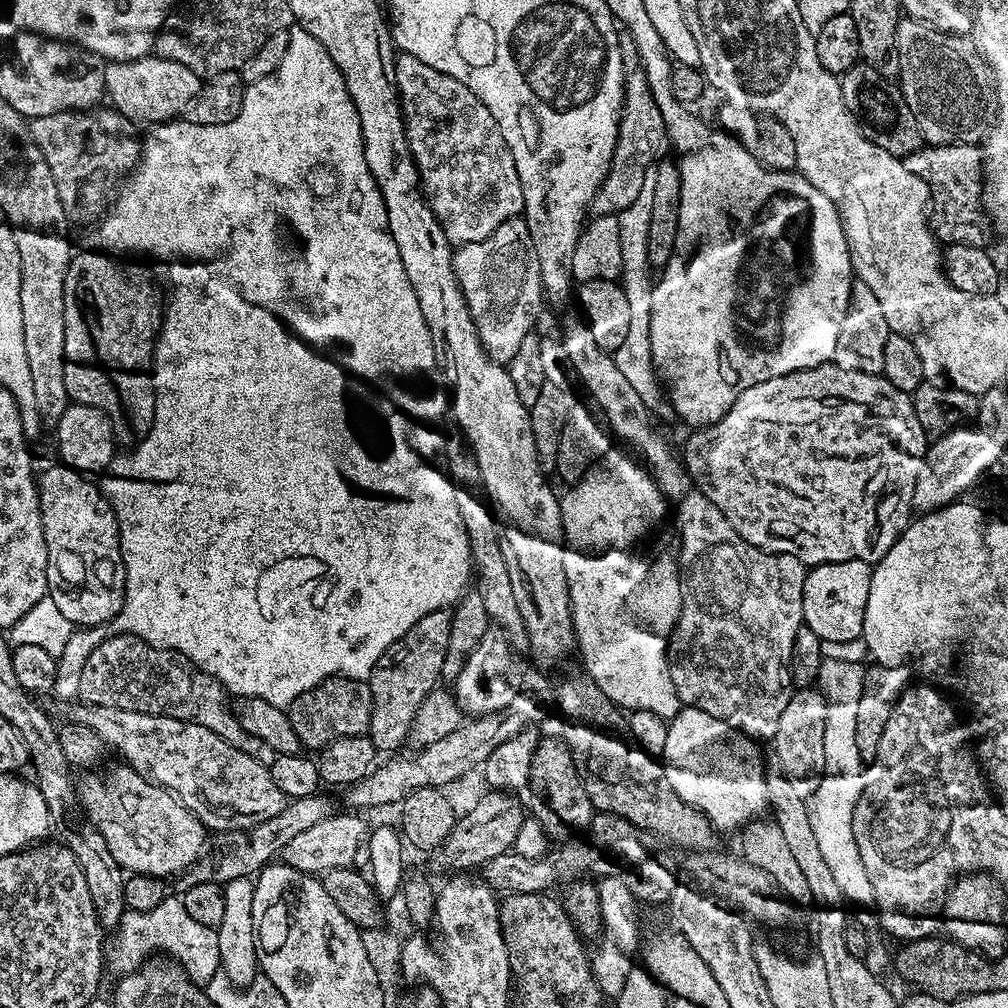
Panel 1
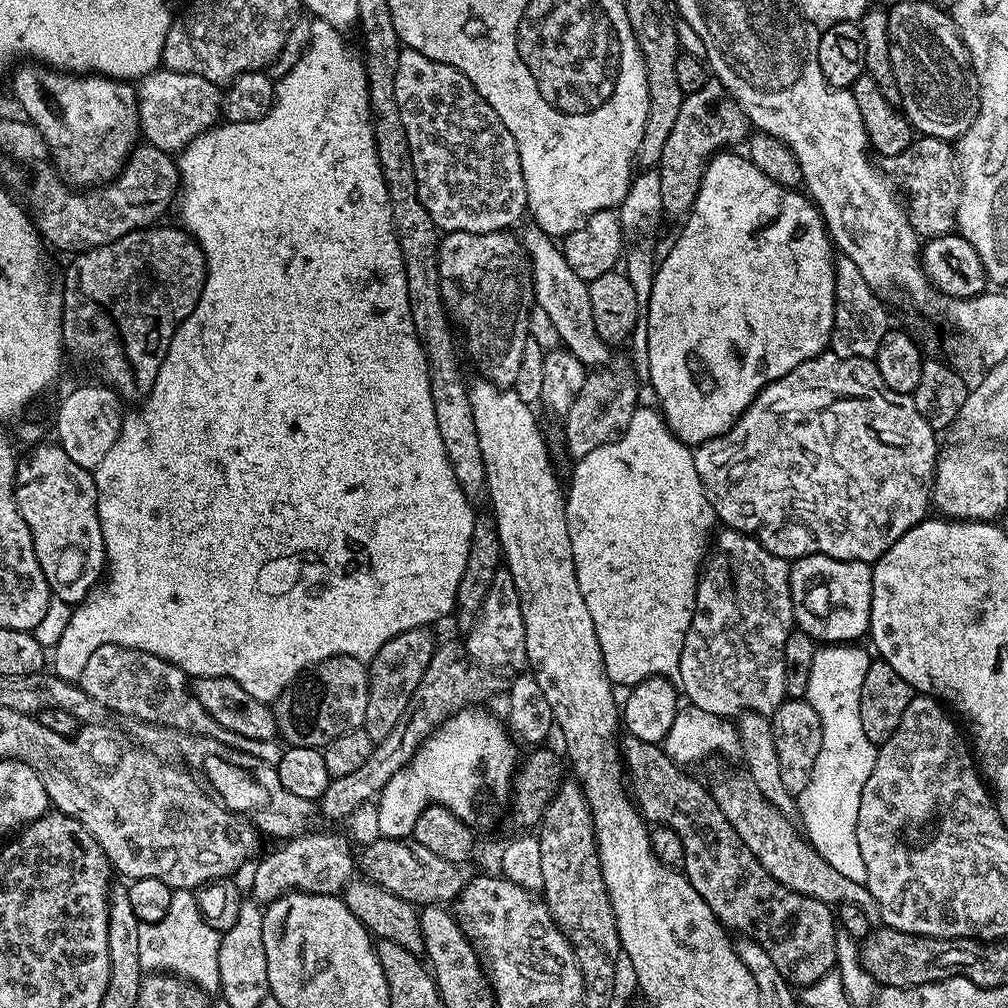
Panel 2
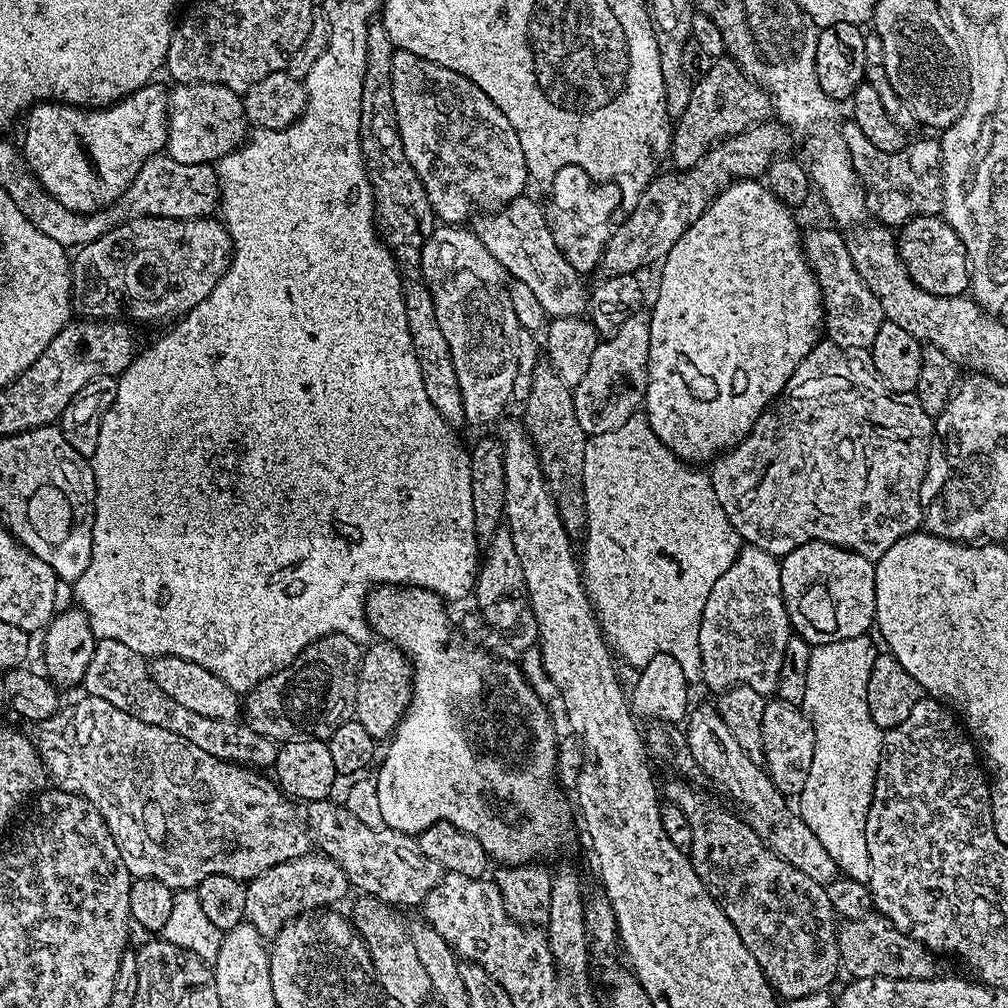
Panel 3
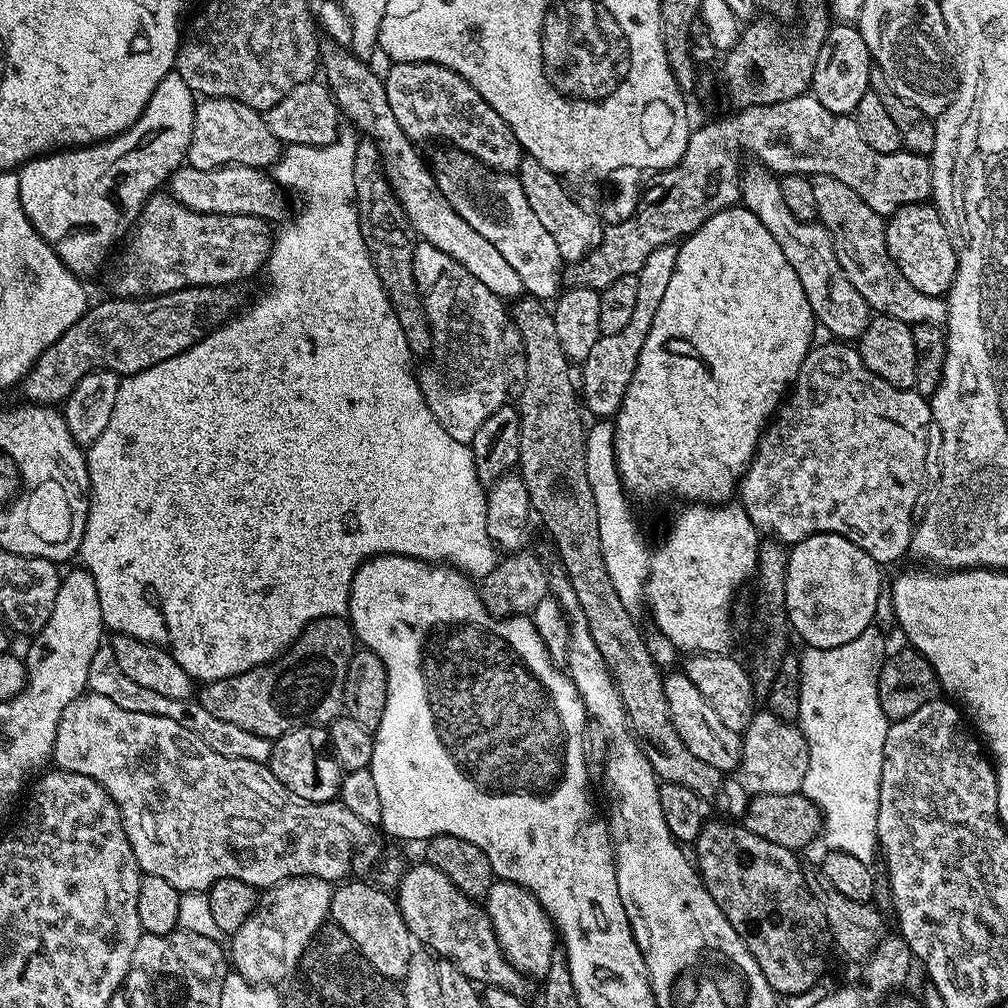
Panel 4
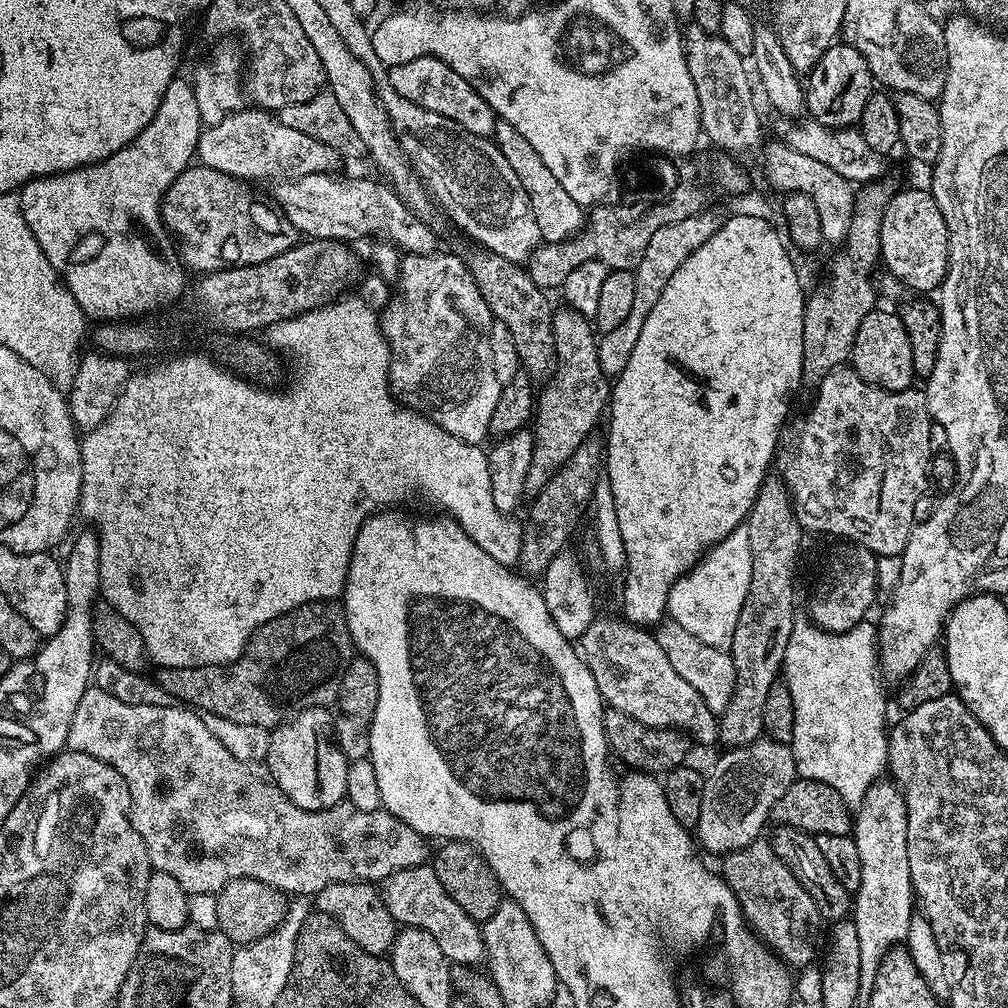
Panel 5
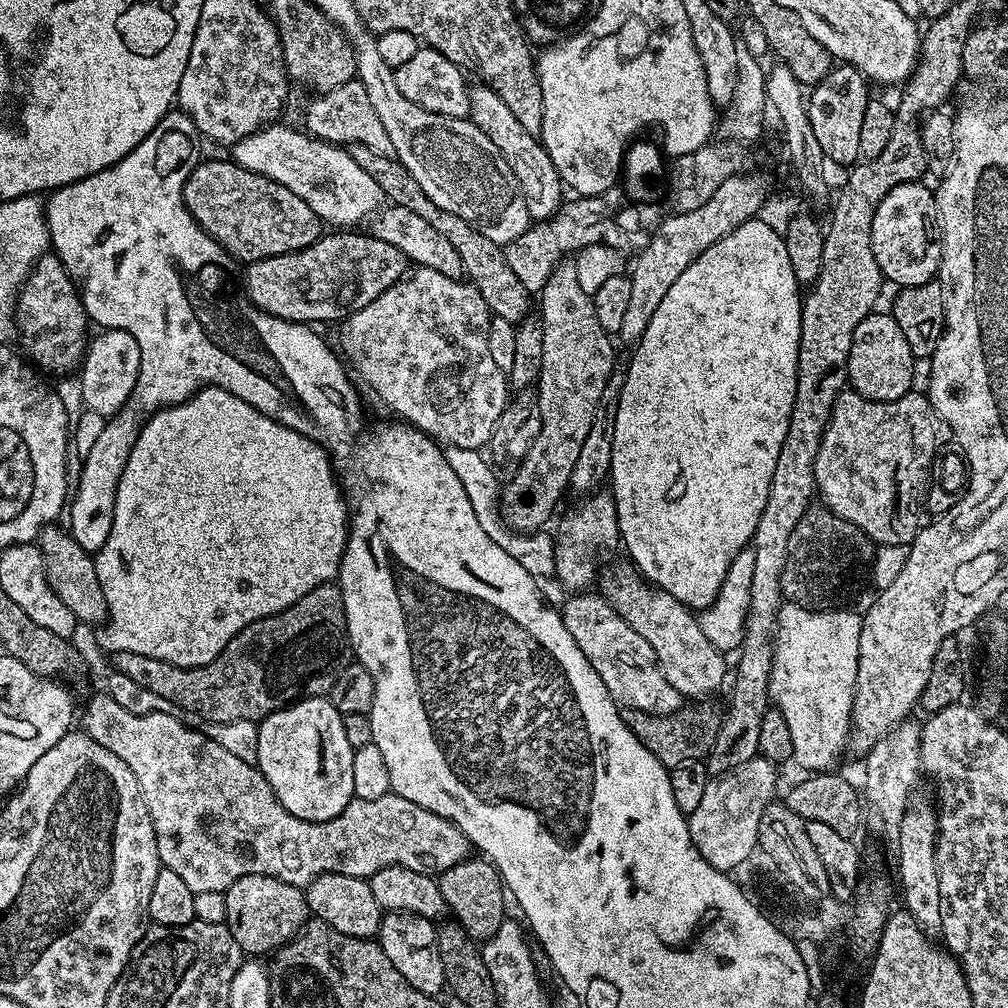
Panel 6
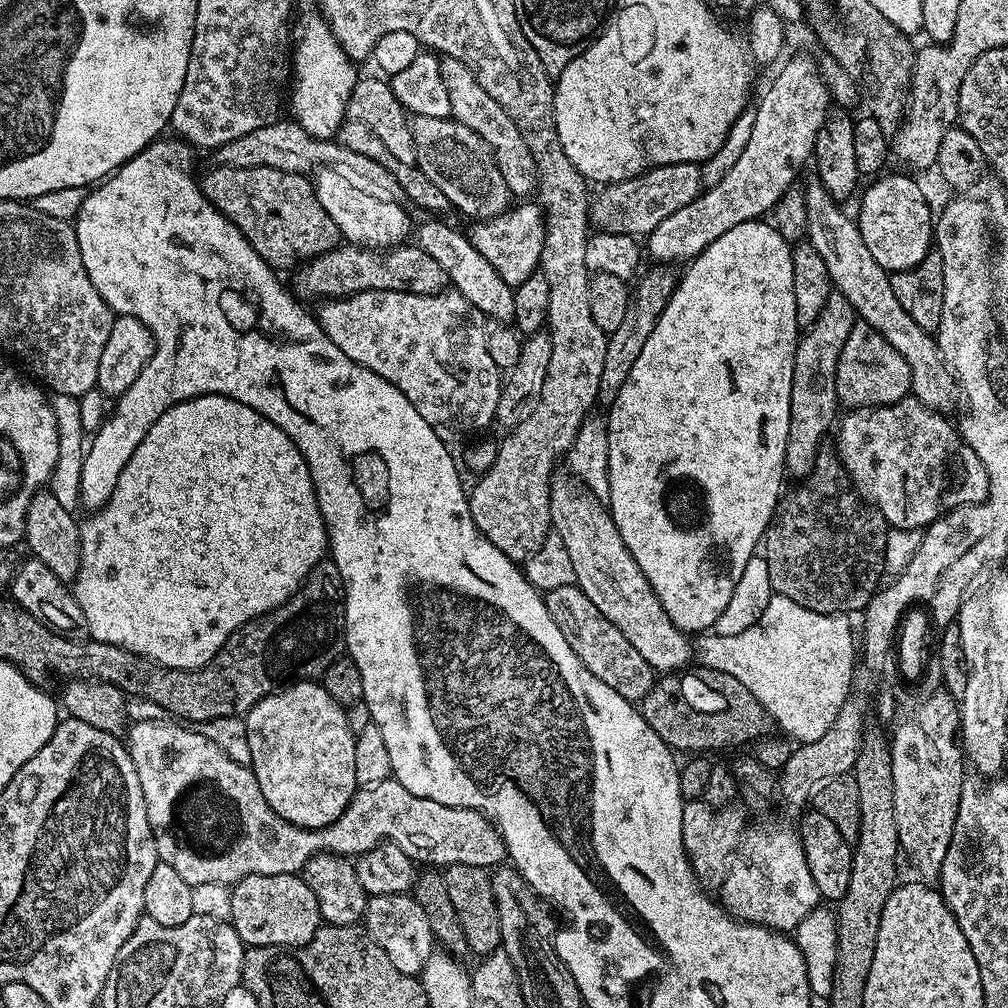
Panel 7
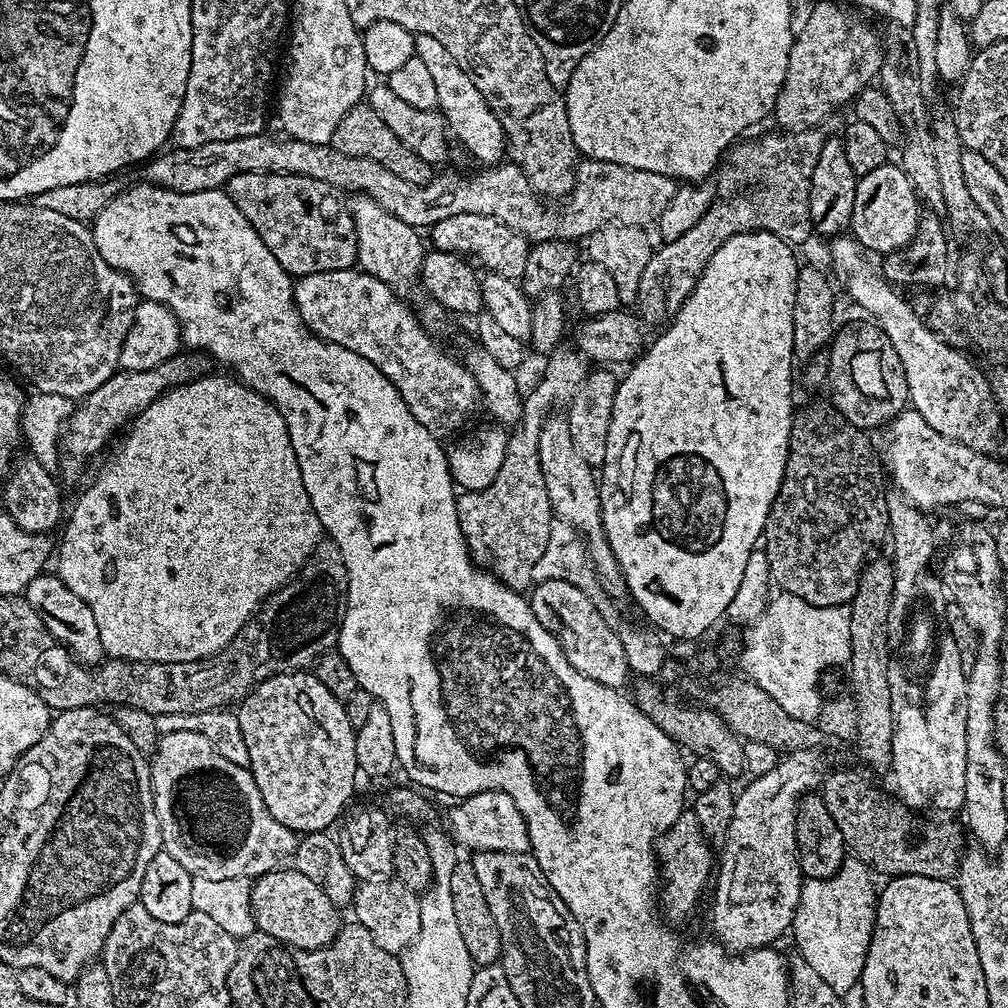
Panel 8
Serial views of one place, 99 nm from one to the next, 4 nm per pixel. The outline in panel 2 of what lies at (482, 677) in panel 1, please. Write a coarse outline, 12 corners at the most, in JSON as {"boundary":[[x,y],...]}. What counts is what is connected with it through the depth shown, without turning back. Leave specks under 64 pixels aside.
{"boundary":[[501,566],[471,628],[481,669],[525,667],[526,626]]}

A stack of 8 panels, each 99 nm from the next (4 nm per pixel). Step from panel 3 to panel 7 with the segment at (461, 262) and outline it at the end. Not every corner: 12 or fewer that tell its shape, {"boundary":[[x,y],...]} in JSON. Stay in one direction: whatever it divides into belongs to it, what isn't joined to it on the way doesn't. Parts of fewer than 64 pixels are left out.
{"boundary":[[460,292],[325,299],[322,330],[445,442],[495,421],[502,369]]}

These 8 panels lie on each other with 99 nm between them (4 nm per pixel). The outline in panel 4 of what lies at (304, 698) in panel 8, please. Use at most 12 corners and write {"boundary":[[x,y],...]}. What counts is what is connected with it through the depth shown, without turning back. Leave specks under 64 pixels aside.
{"boundary":[[303,724],[273,743],[270,767],[298,798],[339,797],[327,727]]}

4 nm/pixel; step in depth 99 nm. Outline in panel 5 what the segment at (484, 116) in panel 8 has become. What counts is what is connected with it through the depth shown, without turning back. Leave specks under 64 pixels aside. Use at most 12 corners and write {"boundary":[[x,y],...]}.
{"boundary":[[501,119],[494,143],[514,166],[541,241],[561,244],[586,223],[538,150]]}

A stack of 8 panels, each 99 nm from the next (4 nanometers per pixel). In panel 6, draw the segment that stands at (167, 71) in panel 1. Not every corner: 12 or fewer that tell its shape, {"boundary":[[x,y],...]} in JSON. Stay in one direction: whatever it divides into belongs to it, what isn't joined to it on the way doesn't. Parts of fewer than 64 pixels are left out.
{"boundary":[[273,122],[230,158],[352,230],[385,203],[347,147]]}

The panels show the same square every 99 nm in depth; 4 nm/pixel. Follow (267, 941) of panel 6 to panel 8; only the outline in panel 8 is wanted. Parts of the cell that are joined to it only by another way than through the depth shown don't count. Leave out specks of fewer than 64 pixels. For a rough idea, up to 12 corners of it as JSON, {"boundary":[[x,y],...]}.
{"boundary":[[294,866],[251,881],[252,923],[329,947],[341,909]]}

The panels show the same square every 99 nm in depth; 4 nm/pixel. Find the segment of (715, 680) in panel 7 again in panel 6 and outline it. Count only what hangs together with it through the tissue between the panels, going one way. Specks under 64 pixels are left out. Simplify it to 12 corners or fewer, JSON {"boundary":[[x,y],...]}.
{"boundary":[[623,708],[627,728],[669,770],[704,760],[721,721],[710,708],[664,716]]}

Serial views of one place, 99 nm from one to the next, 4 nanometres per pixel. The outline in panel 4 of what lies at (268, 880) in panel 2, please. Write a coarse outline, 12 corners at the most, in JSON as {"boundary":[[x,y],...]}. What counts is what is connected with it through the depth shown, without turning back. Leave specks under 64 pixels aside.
{"boundary":[[329,881],[267,889],[231,933],[231,967],[279,985],[329,919]]}

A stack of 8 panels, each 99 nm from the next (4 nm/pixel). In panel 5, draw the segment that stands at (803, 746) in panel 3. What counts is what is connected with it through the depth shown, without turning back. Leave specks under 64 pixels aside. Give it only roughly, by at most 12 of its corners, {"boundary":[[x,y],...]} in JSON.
{"boundary":[[789,745],[730,748],[704,778],[699,847],[761,839],[798,779]]}

